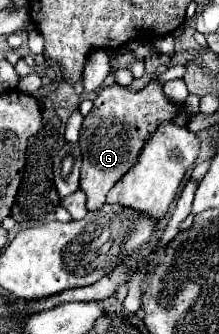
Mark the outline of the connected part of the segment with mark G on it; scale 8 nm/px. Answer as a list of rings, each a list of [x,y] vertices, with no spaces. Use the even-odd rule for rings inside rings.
[[[153,79],[141,91],[129,91],[127,87],[121,87],[117,83],[101,89],[97,99],[93,101],[93,109],[83,119],[83,127],[79,131],[79,147],[83,153],[81,189],[87,195],[89,211],[97,211],[105,205],[105,197],[111,187],[135,165],[135,159],[139,159],[139,151],[145,147],[147,139],[161,123],[187,127],[185,105],[167,99],[161,81]]]

